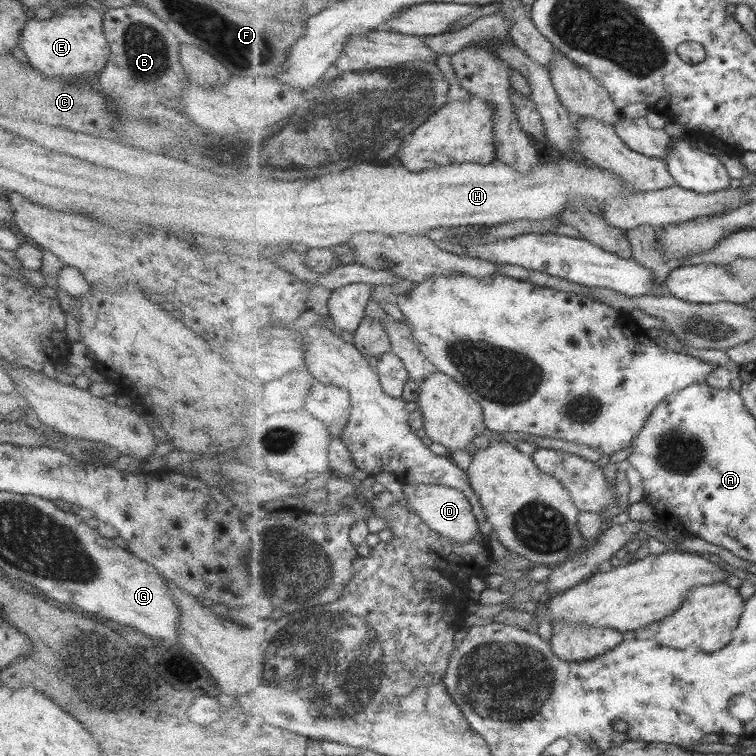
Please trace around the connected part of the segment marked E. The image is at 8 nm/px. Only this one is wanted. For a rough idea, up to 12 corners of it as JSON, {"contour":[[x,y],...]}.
{"contour":[[85,4],[30,18],[17,47],[45,76],[92,78],[110,55]]}

